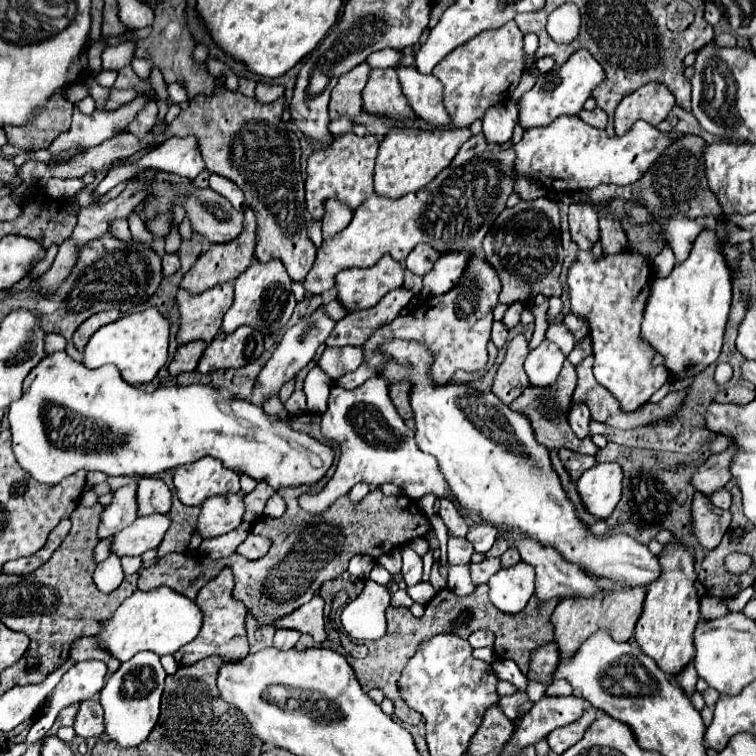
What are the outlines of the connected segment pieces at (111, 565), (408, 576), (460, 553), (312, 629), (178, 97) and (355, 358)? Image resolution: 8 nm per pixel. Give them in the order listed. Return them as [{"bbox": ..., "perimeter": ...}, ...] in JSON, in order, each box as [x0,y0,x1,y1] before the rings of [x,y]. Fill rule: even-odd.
[{"bbox":[93,555,125,593],"perimeter":[[[109,555],[105,561],[101,561],[93,575],[95,585],[105,593],[115,591],[115,587],[119,587],[123,579],[125,579],[125,573],[121,567],[121,559],[117,559],[117,555]]]},{"bbox":[401,545,423,587],"perimeter":[[[405,545],[405,547],[401,549],[401,555],[403,555],[403,569],[401,569],[403,581],[407,583],[407,587],[413,587],[413,585],[417,585],[417,583],[421,581],[421,577],[423,577],[423,561],[421,561],[421,557],[415,553],[415,549],[409,547],[409,545]]]},{"bbox":[447,537,473,565],"perimeter":[[[451,537],[447,541],[447,561],[449,565],[467,565],[471,563],[473,545],[463,537]]]},{"bbox":[275,595,325,641],"perimeter":[[[315,595],[309,603],[301,605],[297,611],[285,615],[285,619],[279,619],[275,625],[277,627],[289,627],[289,629],[297,629],[301,633],[309,633],[313,635],[315,641],[323,641],[325,639],[325,629],[323,629],[323,605],[325,601]]]},{"bbox":[167,82,187,104],"perimeter":[[[179,82],[168,85],[167,92],[174,103],[180,104],[187,101],[187,91],[185,91],[185,85],[182,85]]]},{"bbox":[319,347,363,379],"perimeter":[[[327,347],[319,359],[319,367],[331,377],[337,379],[349,371],[355,371],[363,363],[361,347]]]}]

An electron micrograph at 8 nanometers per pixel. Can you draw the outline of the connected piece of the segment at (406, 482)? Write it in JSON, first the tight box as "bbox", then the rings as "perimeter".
{"bbox":[301,377,447,515],"perimeter":[[[371,377],[351,391],[333,385],[329,407],[321,415],[321,433],[329,443],[339,445],[341,457],[335,475],[319,493],[309,491],[301,495],[301,509],[311,515],[327,511],[355,483],[369,483],[377,487],[383,483],[395,483],[411,499],[419,499],[425,493],[435,493],[437,497],[447,495],[447,483],[437,467],[437,461],[417,447],[415,431],[405,425],[401,415],[397,415],[397,409],[389,399],[389,385],[381,377]]]}

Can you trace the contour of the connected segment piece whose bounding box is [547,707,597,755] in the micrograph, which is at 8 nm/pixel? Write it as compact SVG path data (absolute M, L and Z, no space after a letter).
M587 707L585 713L581 715L581 719L573 721L573 725L565 725L561 729L555 729L547 735L547 743L549 747L555 751L555 753L563 753L567 751L569 747L573 747L575 743L579 743L587 731L587 727L595 721L595 709L593 707Z

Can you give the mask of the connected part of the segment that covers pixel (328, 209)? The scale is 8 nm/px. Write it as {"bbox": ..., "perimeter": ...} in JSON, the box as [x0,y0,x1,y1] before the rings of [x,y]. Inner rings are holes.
{"bbox":[321,199,353,239],"perimeter":[[[329,199],[325,203],[325,215],[321,219],[321,231],[323,231],[323,239],[327,239],[329,235],[337,235],[337,231],[343,231],[349,221],[353,217],[353,211],[343,205],[339,199]]]}

